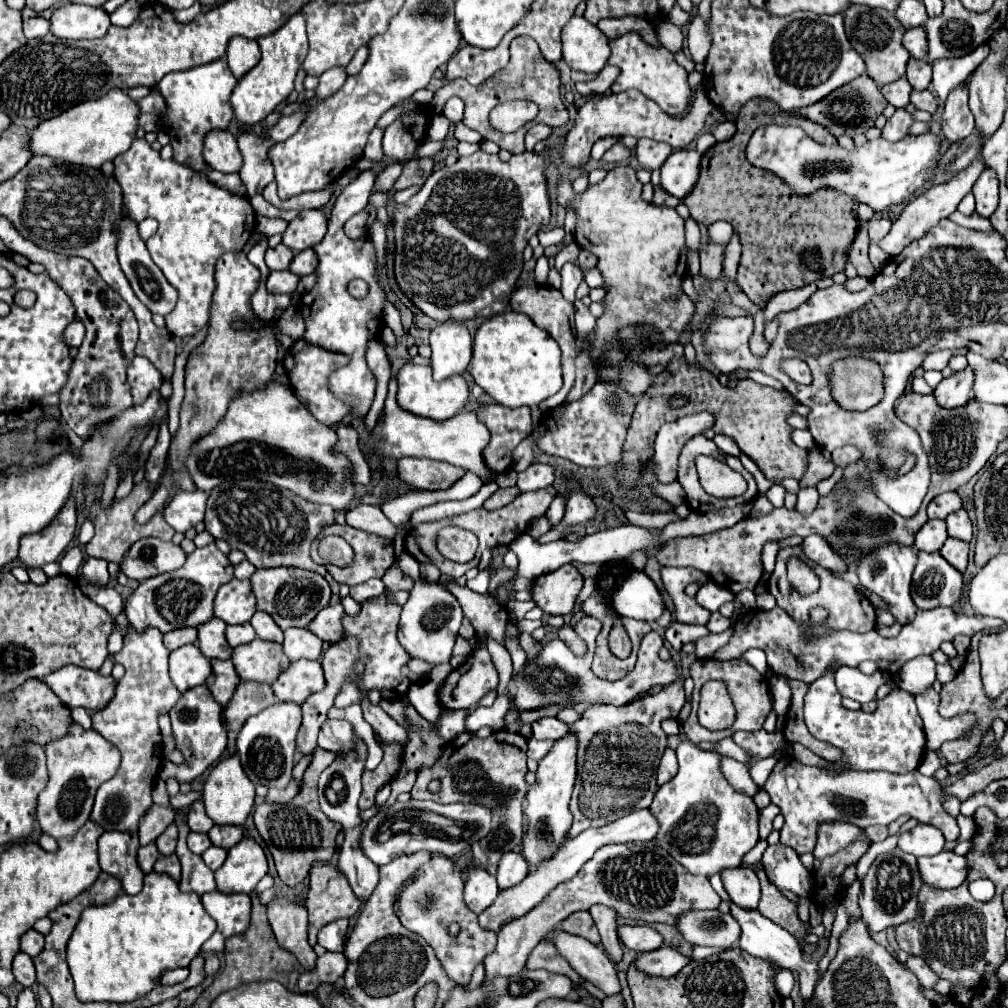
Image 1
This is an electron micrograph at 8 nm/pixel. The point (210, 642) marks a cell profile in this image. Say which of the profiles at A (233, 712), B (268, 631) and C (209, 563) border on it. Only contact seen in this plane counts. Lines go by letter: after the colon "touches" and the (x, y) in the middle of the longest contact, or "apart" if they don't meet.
A: apart
B: apart
C: touches (205, 621)

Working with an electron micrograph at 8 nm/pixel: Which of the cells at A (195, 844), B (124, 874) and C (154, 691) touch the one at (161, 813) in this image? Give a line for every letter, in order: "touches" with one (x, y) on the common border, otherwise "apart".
A: apart
B: touches (138, 838)
C: touches (143, 815)

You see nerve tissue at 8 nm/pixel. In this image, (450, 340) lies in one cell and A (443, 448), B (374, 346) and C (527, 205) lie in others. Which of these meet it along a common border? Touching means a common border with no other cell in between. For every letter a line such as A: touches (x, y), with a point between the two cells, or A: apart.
A: apart
B: apart
C: touches (450, 320)

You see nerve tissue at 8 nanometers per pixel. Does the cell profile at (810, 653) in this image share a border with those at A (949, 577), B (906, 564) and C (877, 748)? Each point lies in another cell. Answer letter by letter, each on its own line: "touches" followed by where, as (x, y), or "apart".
A: touches (935, 607)
B: touches (913, 619)
C: touches (822, 675)

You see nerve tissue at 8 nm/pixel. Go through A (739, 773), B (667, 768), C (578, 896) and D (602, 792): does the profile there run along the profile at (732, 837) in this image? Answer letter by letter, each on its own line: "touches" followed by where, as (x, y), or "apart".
A: touches (729, 783)
B: touches (677, 770)
C: touches (678, 861)
D: touches (653, 796)

